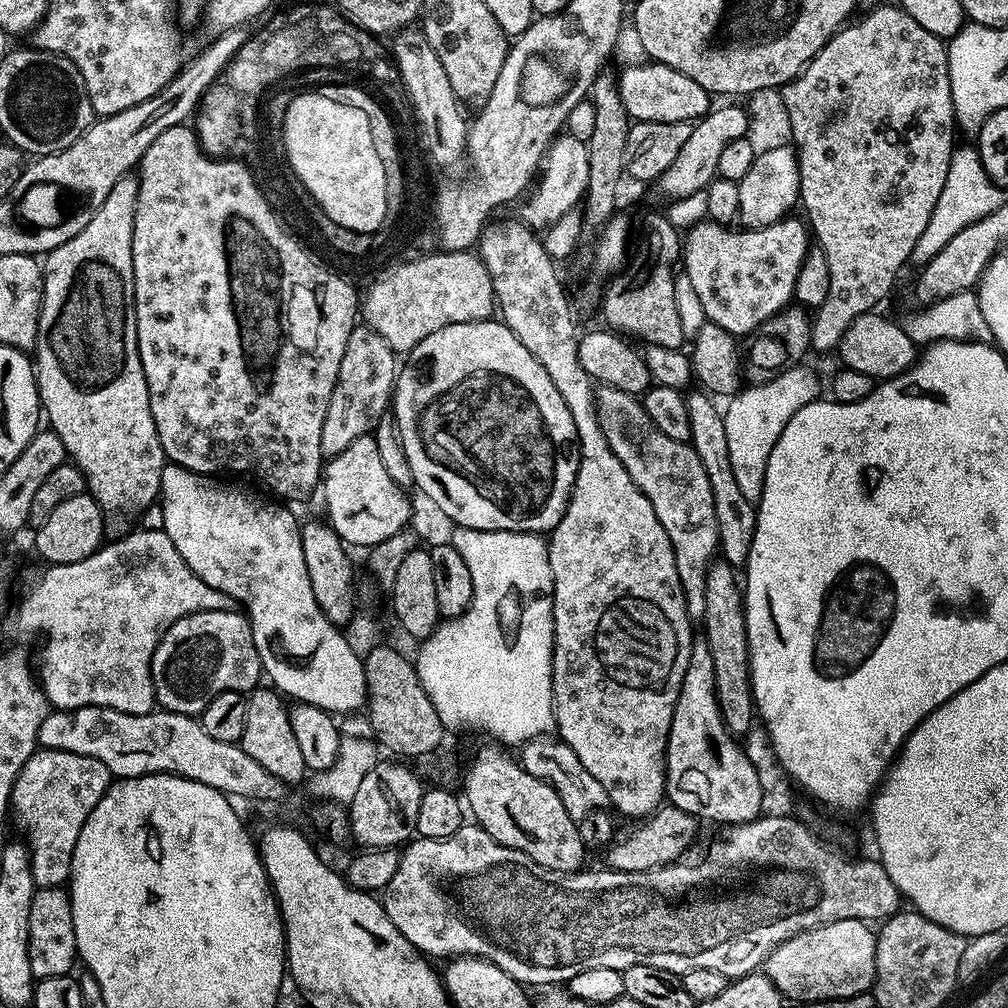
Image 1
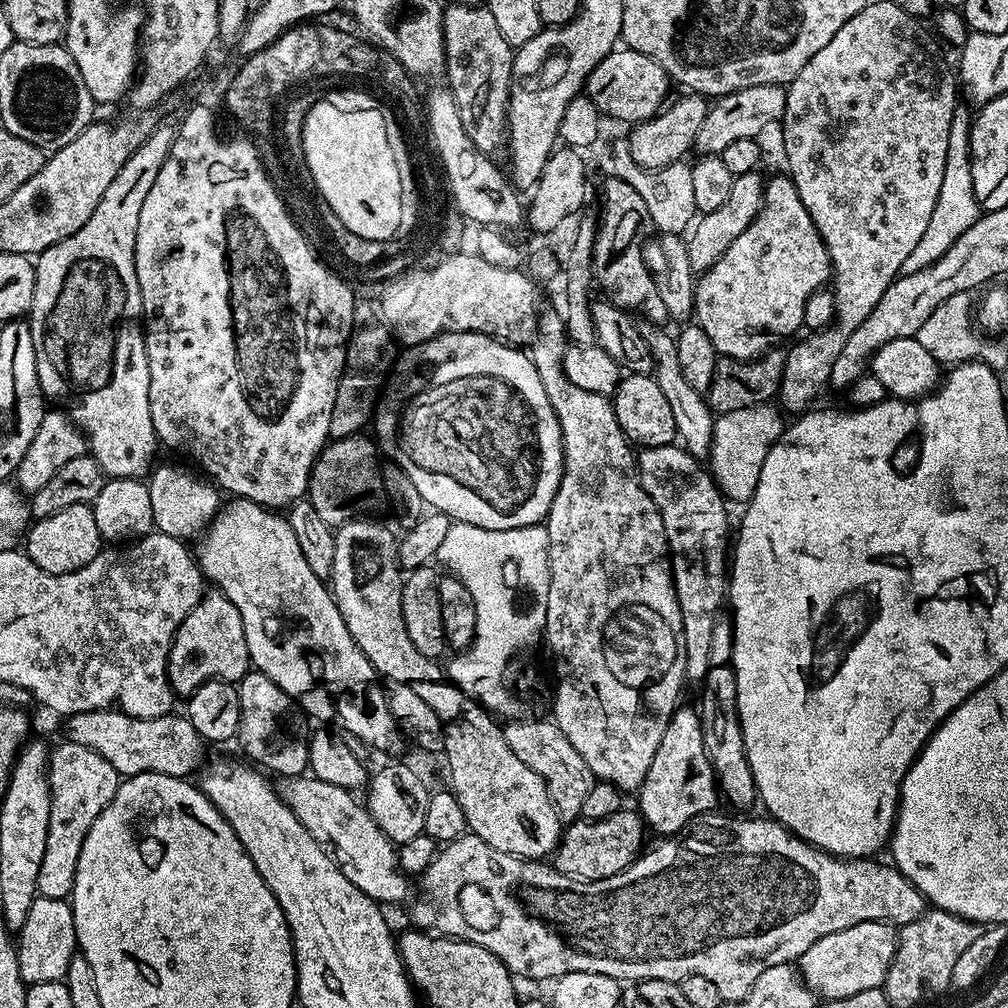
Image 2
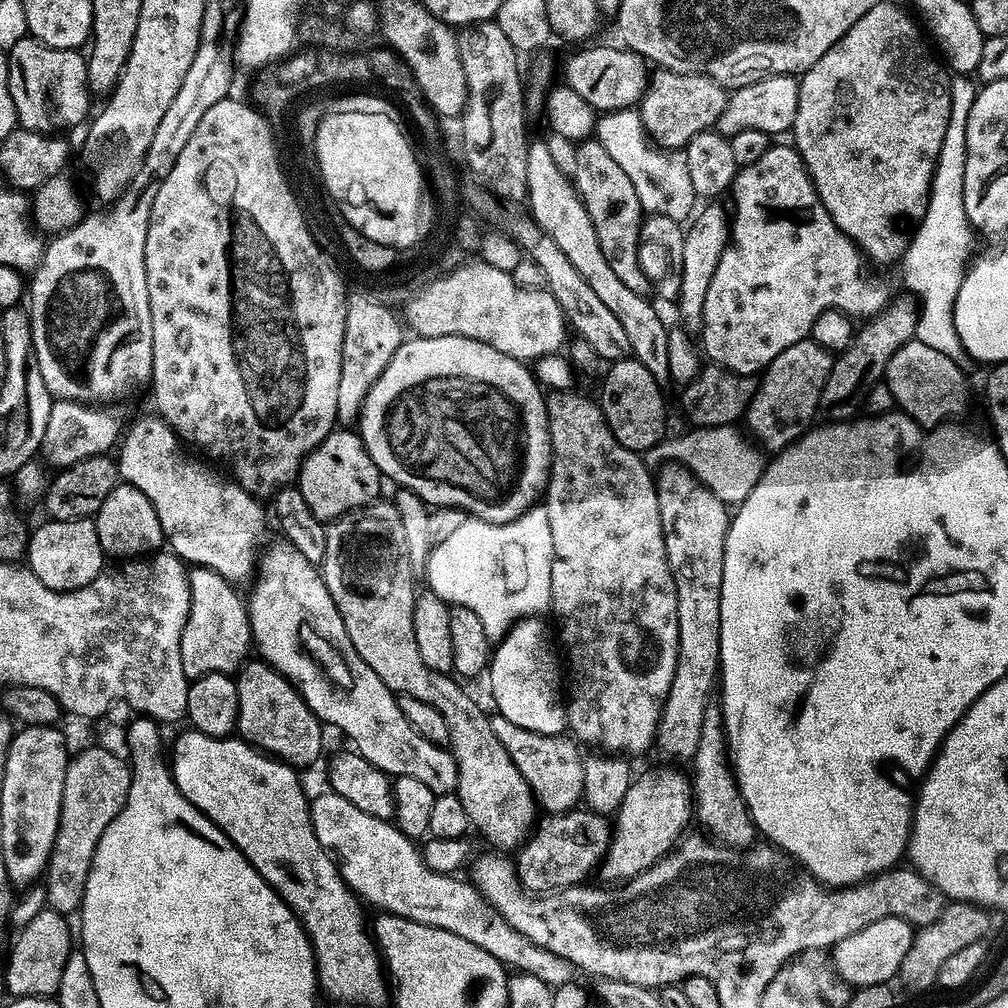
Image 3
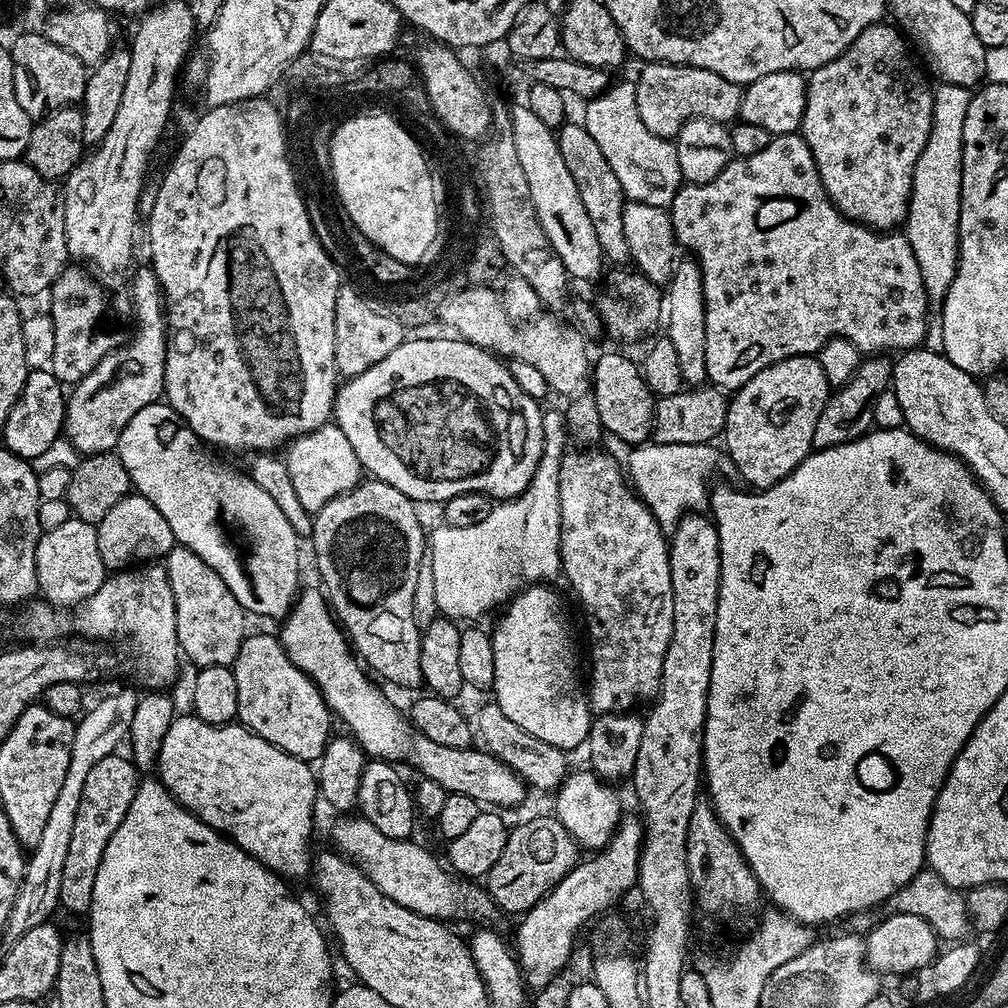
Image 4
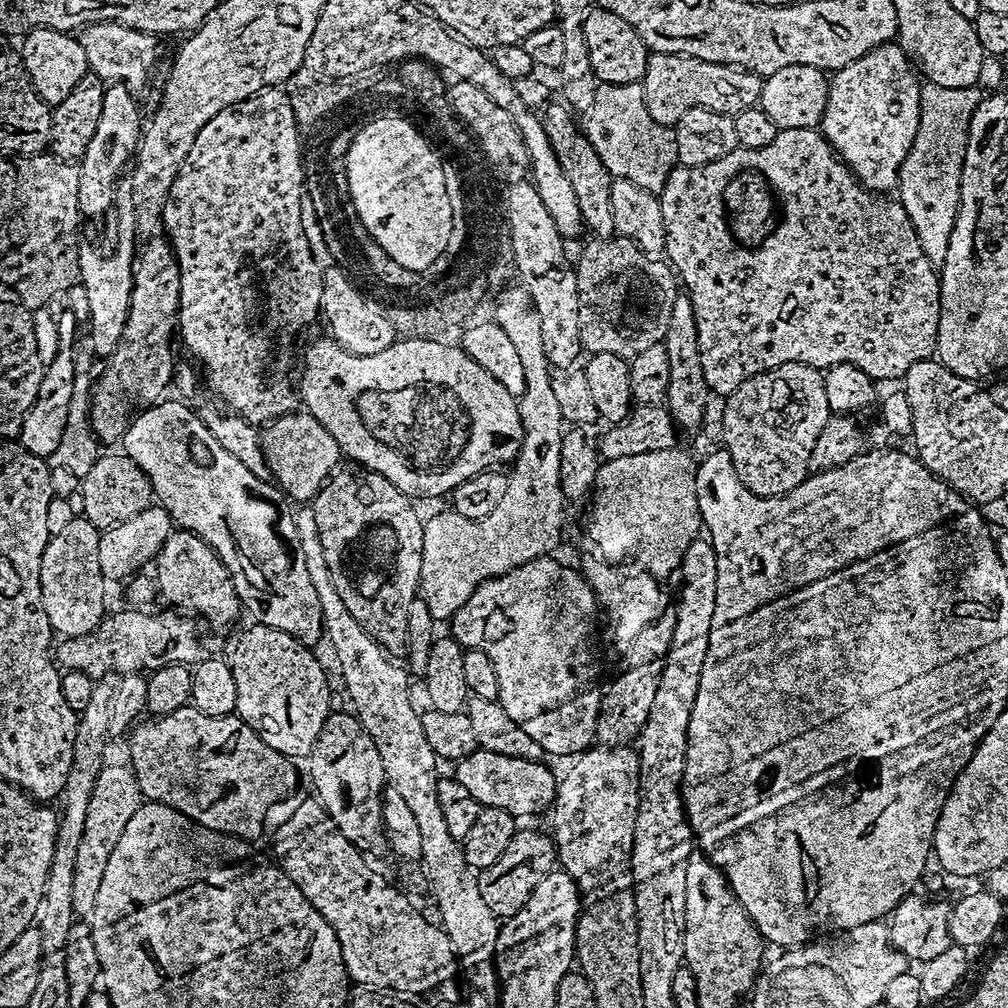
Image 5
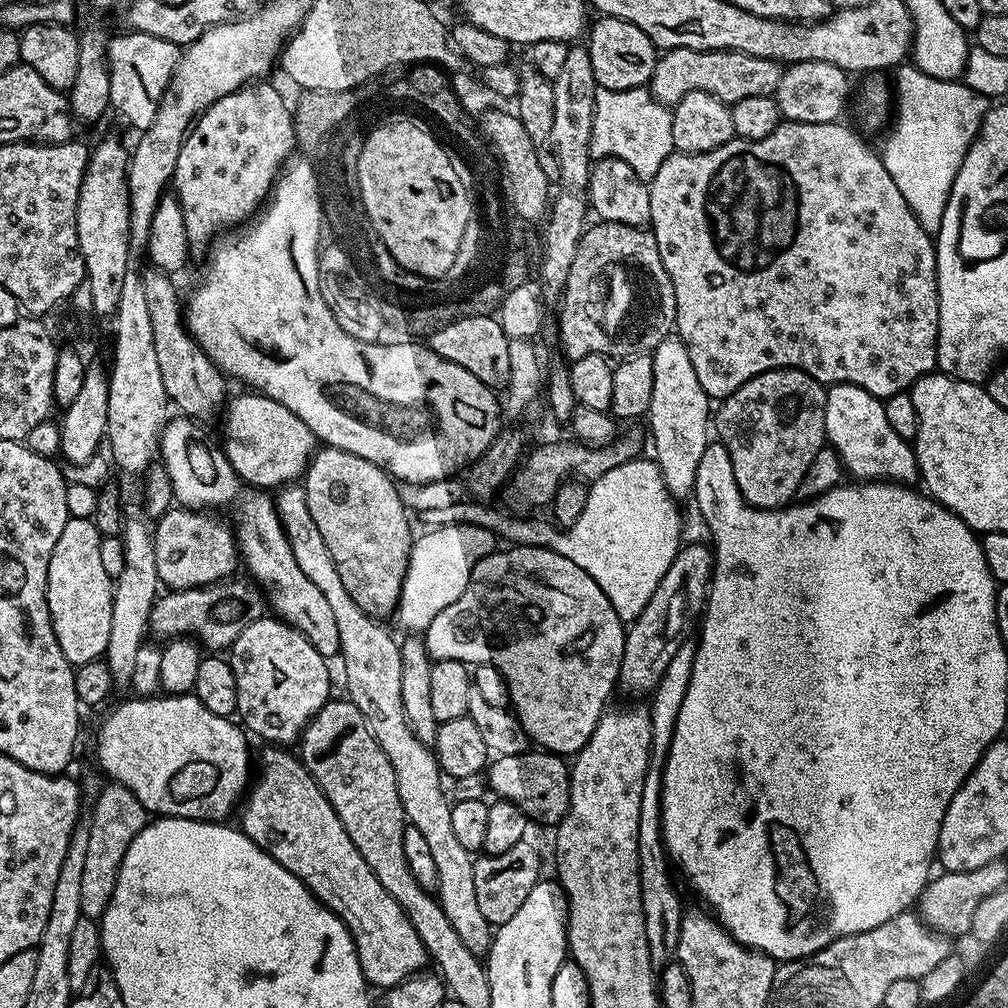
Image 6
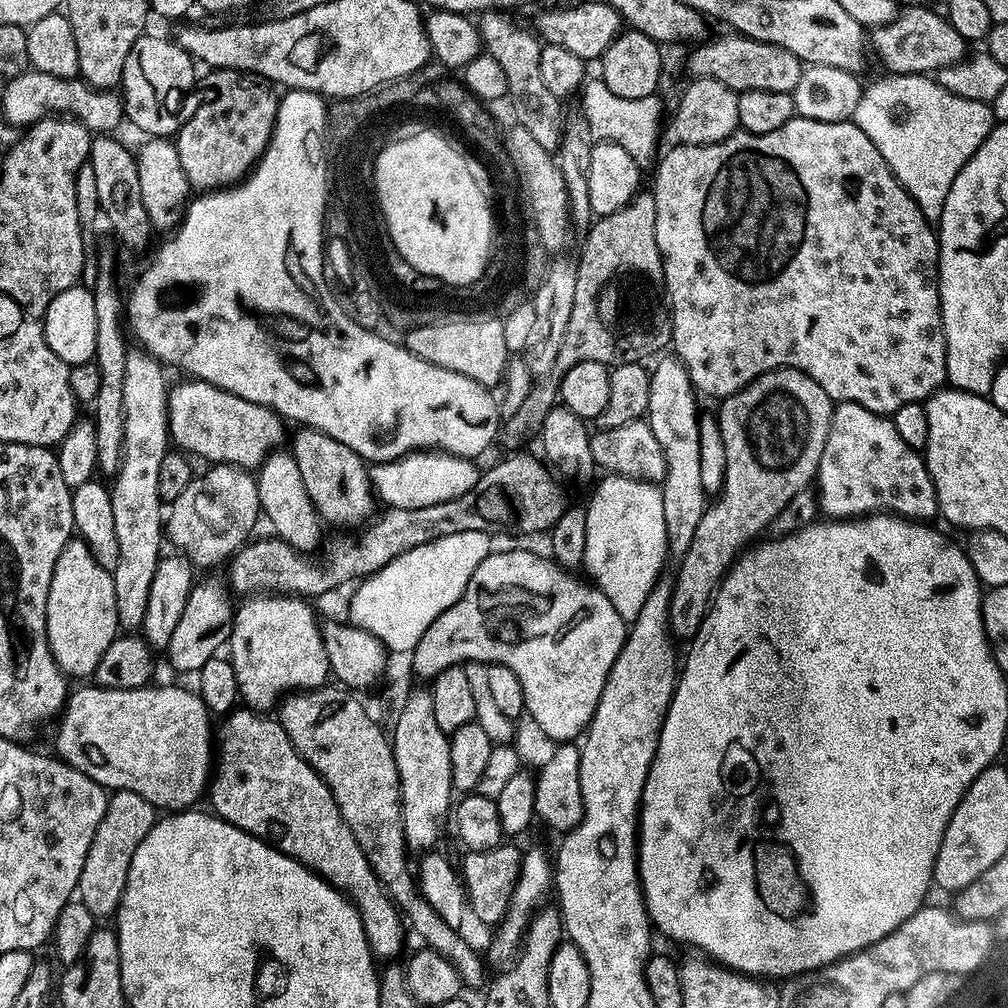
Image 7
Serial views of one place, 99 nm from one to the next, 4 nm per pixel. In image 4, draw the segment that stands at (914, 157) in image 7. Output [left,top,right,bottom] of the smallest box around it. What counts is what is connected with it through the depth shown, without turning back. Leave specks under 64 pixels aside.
[906,82,973,302]

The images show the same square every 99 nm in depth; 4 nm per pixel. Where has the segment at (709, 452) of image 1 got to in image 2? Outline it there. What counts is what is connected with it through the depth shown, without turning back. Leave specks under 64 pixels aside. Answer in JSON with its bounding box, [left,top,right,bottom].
[639,322,714,458]

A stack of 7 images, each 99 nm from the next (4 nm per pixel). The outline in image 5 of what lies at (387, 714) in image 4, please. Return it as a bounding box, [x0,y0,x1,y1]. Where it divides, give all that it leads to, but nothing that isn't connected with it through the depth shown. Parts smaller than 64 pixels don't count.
[454,747,557,816]

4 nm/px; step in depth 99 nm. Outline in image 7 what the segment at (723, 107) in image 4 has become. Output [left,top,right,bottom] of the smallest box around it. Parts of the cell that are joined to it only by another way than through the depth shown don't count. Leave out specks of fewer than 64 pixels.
[688,35,805,94]

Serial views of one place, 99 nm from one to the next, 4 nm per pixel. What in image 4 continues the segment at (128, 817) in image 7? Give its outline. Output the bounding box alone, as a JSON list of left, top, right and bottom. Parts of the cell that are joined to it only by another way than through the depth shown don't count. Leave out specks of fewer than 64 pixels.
[60,755,138,914]

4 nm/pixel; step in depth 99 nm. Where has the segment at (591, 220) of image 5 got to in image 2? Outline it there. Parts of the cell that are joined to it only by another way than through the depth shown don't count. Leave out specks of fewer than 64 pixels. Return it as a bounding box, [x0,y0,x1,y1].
[592,175,669,326]

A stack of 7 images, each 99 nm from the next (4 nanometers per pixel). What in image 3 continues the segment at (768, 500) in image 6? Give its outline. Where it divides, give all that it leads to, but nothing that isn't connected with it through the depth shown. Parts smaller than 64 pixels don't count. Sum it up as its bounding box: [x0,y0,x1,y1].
[746,338,833,454]

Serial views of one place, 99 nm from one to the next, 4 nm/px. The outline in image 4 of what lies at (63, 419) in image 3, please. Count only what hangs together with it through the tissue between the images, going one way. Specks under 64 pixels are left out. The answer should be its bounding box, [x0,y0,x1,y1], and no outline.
[62,267,168,457]

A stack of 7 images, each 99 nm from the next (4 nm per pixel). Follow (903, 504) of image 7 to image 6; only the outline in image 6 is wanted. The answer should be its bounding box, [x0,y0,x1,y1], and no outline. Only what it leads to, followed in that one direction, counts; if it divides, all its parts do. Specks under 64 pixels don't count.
[824,384,920,486]

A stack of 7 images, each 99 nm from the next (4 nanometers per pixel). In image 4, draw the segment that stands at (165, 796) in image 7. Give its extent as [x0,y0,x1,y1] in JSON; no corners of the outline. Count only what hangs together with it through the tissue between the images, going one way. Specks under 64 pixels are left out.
[158,714,318,878]

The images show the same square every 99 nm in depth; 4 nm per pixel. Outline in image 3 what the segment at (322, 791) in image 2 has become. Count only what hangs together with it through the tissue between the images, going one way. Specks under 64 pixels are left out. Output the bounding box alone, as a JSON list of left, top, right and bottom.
[310,790,578,986]

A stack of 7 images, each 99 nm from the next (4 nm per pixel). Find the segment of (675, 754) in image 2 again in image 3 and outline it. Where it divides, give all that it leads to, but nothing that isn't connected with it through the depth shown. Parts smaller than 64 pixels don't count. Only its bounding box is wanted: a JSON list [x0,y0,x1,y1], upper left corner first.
[598,772,693,886]

